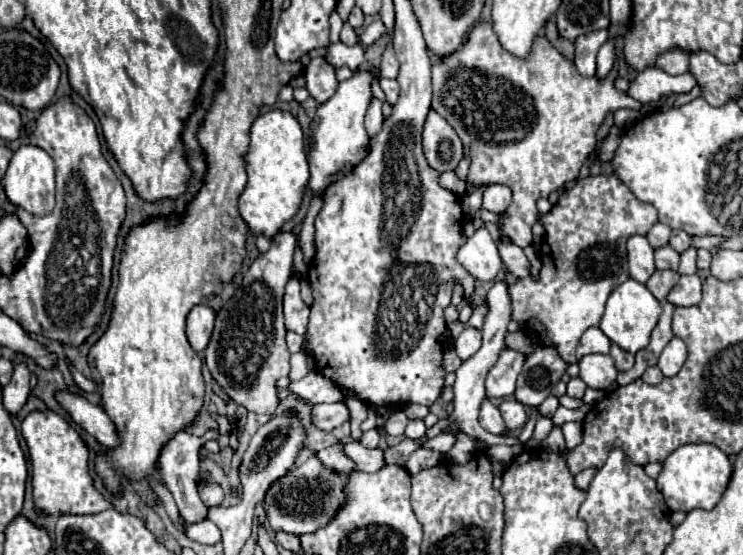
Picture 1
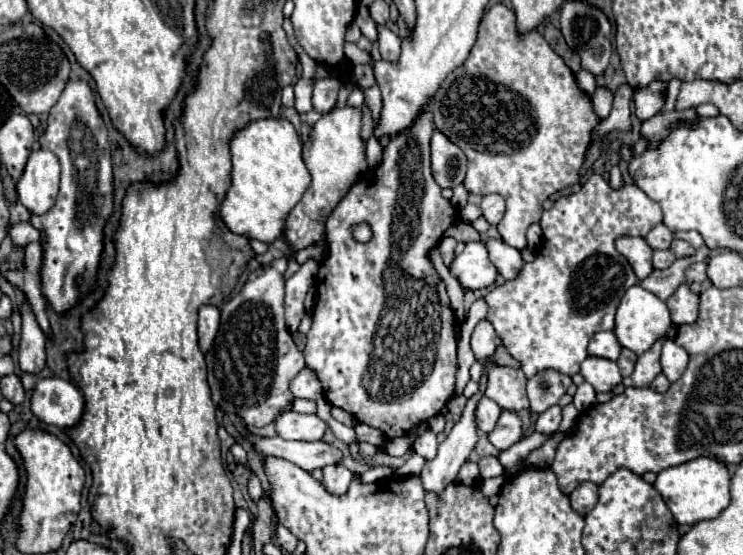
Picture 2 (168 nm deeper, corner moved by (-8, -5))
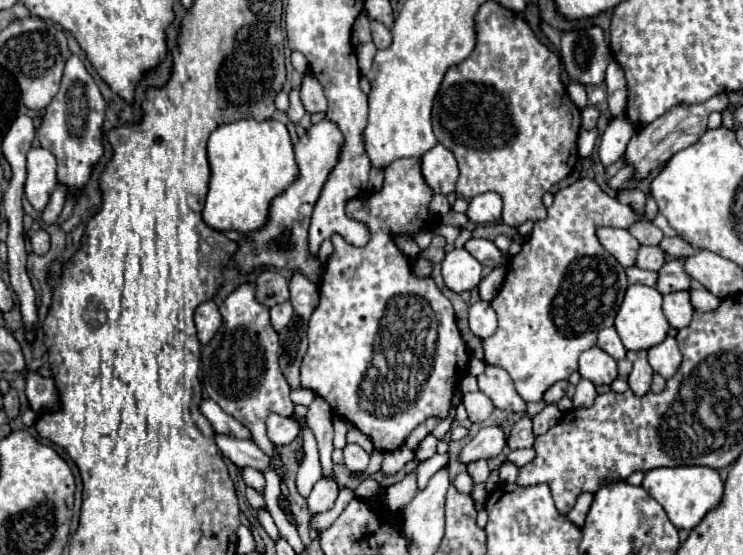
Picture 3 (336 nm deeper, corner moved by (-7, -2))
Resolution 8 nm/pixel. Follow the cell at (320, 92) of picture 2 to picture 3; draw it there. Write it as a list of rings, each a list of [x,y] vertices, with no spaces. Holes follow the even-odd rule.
[[[307,74],[303,78],[299,94],[301,94],[301,102],[303,102],[303,106],[305,106],[305,110],[309,114],[327,110],[327,96],[323,92],[323,86],[311,74]]]

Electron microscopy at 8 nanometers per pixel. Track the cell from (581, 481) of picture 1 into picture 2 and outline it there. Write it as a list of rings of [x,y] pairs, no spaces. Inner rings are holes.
[[[586,481],[586,485],[580,483],[580,485],[570,493],[570,501],[572,501],[574,511],[578,511],[580,515],[590,513],[592,507],[594,507],[594,503],[598,501],[598,485],[596,485],[596,483],[590,483],[590,481]]]

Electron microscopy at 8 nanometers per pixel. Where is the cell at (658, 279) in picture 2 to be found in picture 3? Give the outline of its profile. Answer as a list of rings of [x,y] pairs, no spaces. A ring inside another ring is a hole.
[[[631,266],[631,268],[627,268],[625,272],[627,272],[629,284],[647,284],[647,286],[655,286],[655,282],[657,282],[657,272],[641,270],[641,268],[637,268],[637,266]]]

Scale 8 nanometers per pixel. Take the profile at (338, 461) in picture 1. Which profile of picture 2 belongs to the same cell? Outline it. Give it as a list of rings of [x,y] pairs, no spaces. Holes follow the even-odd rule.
[[[326,465],[322,471],[324,471],[322,483],[326,485],[328,491],[340,495],[348,489],[348,485],[352,481],[352,471],[350,469],[346,469],[344,465]]]

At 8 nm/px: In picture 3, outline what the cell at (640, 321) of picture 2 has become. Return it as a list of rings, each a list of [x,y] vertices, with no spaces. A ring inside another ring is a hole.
[[[633,284],[625,292],[625,300],[615,316],[615,330],[627,350],[649,350],[651,346],[657,346],[665,340],[669,332],[669,322],[661,310],[661,292],[657,292],[651,286],[639,286]]]

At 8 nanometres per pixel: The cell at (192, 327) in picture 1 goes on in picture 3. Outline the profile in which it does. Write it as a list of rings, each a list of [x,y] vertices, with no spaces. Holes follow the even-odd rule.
[[[213,300],[203,302],[195,310],[195,326],[197,326],[197,338],[199,338],[201,346],[205,346],[215,336],[217,328],[221,326],[221,314]]]

